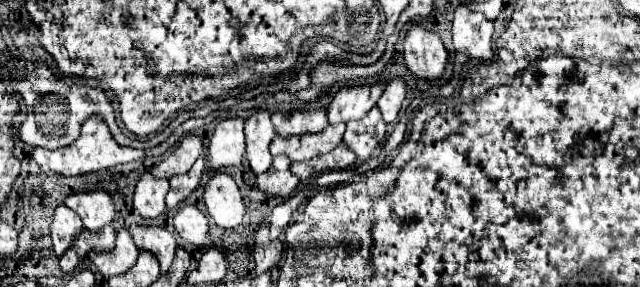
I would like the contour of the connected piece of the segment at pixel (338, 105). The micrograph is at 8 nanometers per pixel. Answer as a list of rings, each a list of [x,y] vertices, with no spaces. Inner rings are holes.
[[[342,88],[328,106],[328,122],[348,122],[358,120],[368,114],[368,110],[378,102],[384,88]]]

